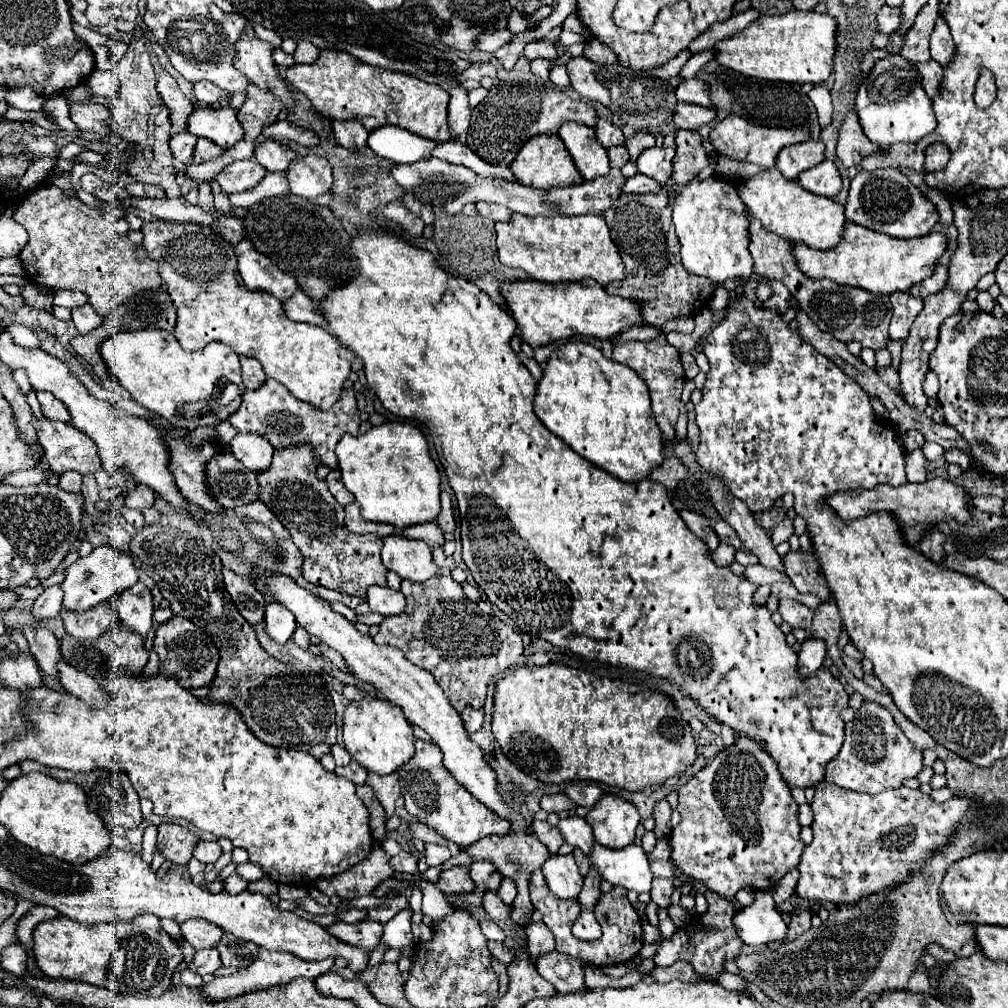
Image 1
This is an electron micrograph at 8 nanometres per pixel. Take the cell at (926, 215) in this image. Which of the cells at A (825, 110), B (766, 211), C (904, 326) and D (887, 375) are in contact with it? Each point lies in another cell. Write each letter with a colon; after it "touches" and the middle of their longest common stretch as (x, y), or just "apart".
A: apart
B: touches (845, 213)
C: apart
D: apart

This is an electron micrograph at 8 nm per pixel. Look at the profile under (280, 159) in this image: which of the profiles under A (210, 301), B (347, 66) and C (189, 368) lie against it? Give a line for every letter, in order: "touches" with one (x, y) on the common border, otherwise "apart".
A: apart
B: apart
C: apart

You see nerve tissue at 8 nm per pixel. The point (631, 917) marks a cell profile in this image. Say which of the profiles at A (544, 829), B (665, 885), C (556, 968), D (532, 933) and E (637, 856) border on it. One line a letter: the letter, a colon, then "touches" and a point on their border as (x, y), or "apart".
A: apart
B: apart
C: touches (568, 955)
D: touches (555, 939)
E: touches (620, 887)

